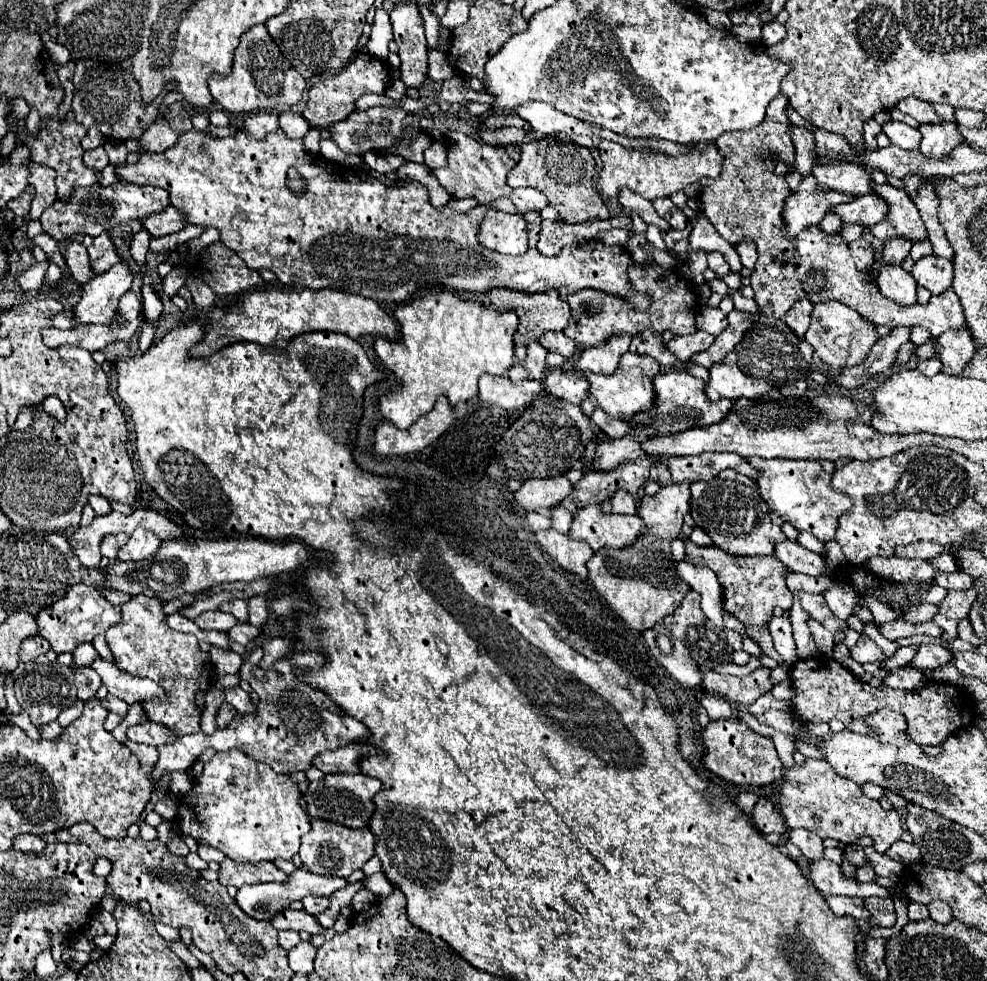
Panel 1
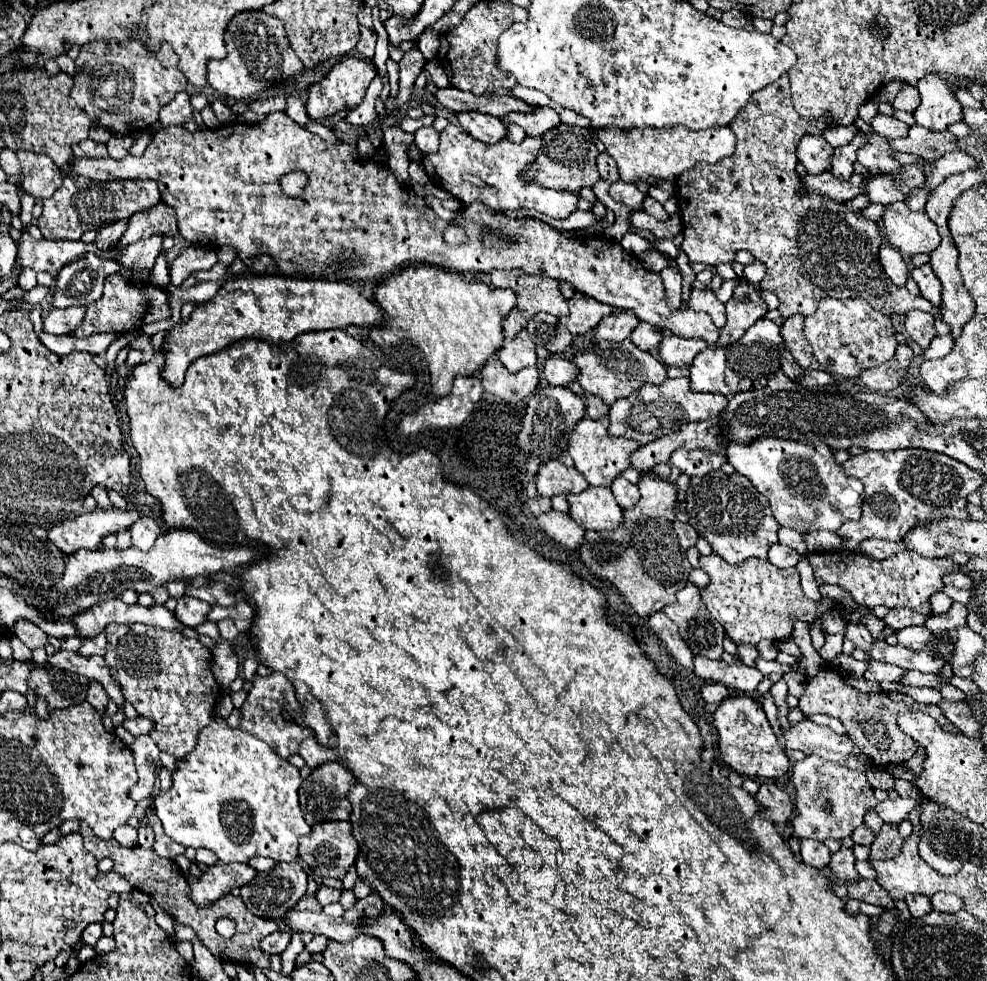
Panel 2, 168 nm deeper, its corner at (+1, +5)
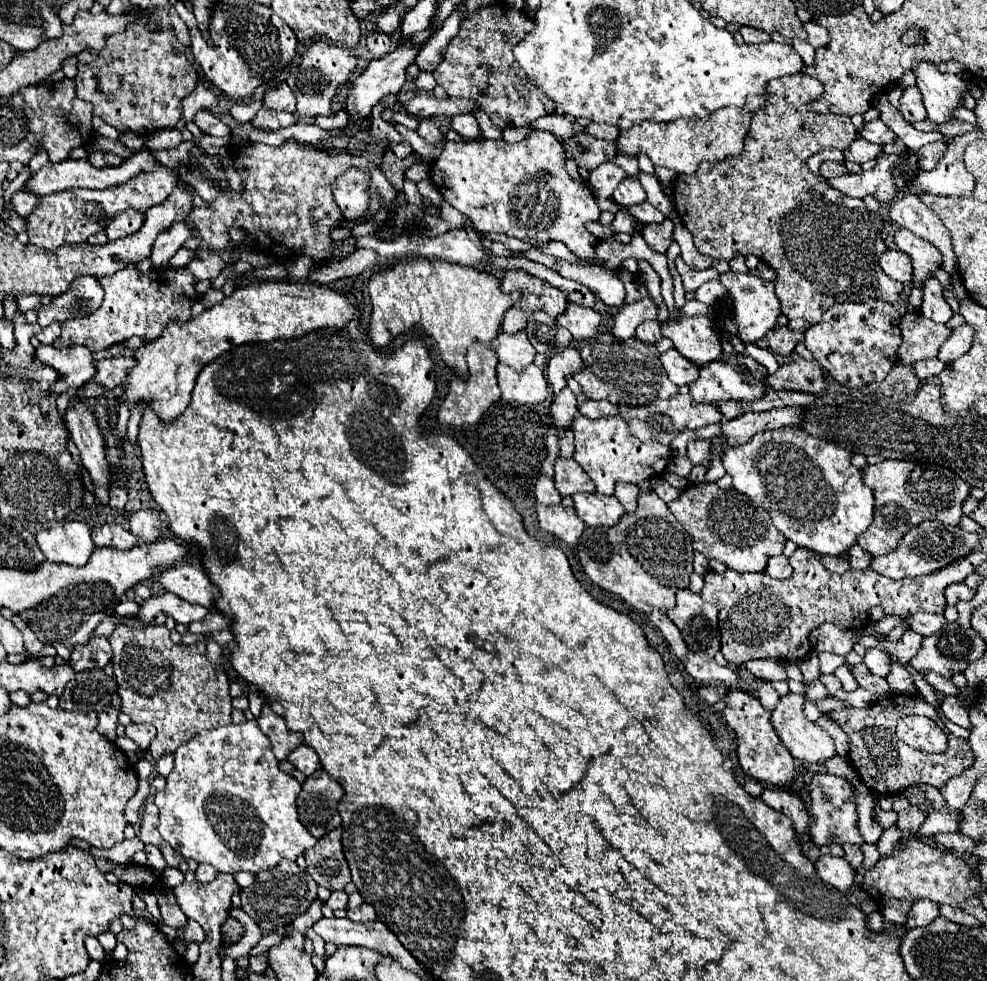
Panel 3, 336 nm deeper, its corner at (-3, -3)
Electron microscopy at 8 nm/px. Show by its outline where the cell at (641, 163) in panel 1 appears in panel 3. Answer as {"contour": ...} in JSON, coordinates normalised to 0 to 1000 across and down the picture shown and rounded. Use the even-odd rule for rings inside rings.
{"contour":[[[761,96],[753,110],[739,108],[726,112],[716,120],[716,124],[708,124],[708,120],[686,120],[684,124],[649,124],[639,128],[637,133],[629,133],[625,151],[629,157],[647,159],[653,155],[664,169],[674,169],[684,173],[686,177],[702,177],[710,165],[724,165],[737,159],[747,159],[753,153],[753,141],[759,135],[761,116],[775,106],[777,96]]]}

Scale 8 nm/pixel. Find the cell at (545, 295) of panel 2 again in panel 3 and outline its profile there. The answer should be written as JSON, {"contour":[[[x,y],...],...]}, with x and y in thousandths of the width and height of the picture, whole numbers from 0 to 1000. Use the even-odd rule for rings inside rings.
{"contour":[[[528,273],[512,277],[508,283],[508,296],[528,296],[528,304],[512,318],[508,328],[508,336],[514,340],[530,336],[534,322],[540,318],[552,318],[558,324],[564,324],[574,312],[574,298],[546,285],[544,281],[538,281]]]}

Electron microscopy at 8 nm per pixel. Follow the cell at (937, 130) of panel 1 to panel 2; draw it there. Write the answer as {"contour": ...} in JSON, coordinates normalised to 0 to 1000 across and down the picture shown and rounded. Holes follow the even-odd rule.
{"contour":[[[937,77],[929,92],[933,96],[933,108],[927,112],[927,126],[955,135],[964,126],[974,124],[974,106],[968,102],[968,92],[964,92],[953,80]]]}

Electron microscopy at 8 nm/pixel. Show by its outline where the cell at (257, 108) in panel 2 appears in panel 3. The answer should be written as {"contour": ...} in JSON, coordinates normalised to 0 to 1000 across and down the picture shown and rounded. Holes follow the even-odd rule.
{"contour":[[[285,84],[281,90],[268,96],[268,108],[275,112],[289,112],[289,114],[299,116],[299,106],[301,106],[299,96],[291,88],[291,84]]]}

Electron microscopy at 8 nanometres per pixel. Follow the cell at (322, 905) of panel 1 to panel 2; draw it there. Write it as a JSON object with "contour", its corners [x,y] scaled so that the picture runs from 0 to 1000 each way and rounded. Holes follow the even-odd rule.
{"contour":[[[323,903],[319,915],[325,924],[329,922],[335,922],[335,919],[343,919],[343,913],[345,913],[345,907],[339,907],[339,905],[333,905],[333,903]]]}

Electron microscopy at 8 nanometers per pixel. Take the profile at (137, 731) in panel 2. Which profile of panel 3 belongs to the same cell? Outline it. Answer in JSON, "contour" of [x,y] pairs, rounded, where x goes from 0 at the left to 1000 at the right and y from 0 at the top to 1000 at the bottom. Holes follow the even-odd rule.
{"contour":[[[131,738],[127,742],[129,752],[133,752],[143,765],[149,765],[151,756],[157,752],[157,740],[153,738]]]}

